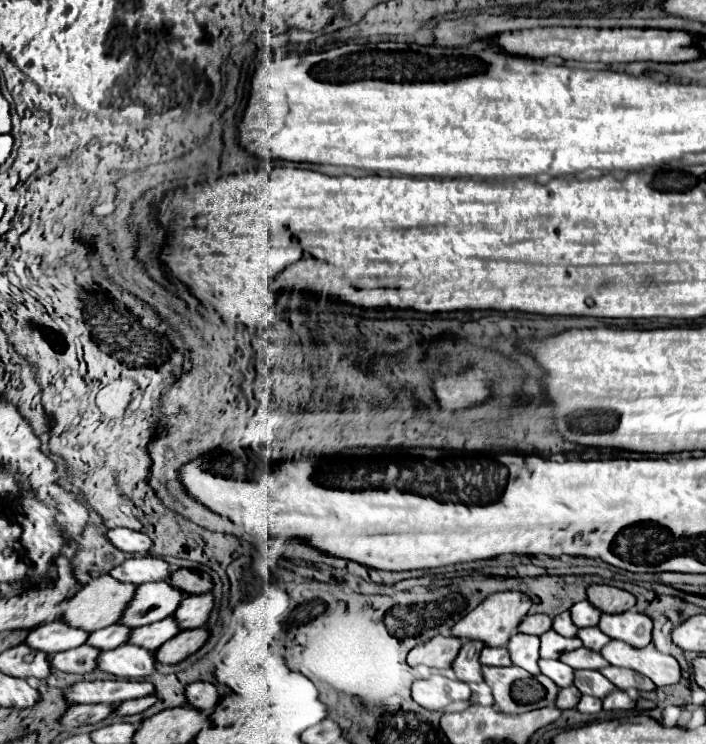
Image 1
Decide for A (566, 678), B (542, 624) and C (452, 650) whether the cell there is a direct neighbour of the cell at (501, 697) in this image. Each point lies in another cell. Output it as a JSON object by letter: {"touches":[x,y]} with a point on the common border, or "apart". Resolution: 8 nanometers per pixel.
{"A":{"touches":[551,680]},"B":"apart","C":"apart"}

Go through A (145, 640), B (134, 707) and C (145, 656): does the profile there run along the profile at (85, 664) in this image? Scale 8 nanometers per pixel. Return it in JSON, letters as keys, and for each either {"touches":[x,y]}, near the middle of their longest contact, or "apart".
{"A":"apart","B":"apart","C":{"touches":[97,659]}}

